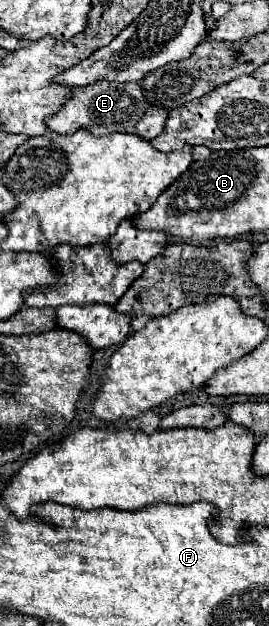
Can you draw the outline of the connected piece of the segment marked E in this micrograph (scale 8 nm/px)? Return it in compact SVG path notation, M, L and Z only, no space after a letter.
M92 83L88 87L76 87L72 99L52 117L46 119L46 125L60 135L72 135L78 129L88 129L94 135L108 135L114 131L134 131L140 115L150 107L148 99L144 99L144 91L140 83Z

